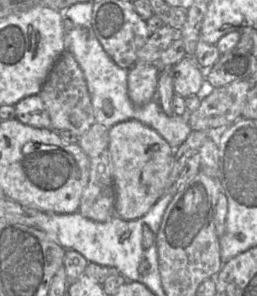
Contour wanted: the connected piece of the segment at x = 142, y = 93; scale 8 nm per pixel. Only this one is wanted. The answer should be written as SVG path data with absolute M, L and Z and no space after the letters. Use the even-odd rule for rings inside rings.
M136 62L128 70L128 96L135 106L143 106L153 99L158 77L159 68L156 63Z

